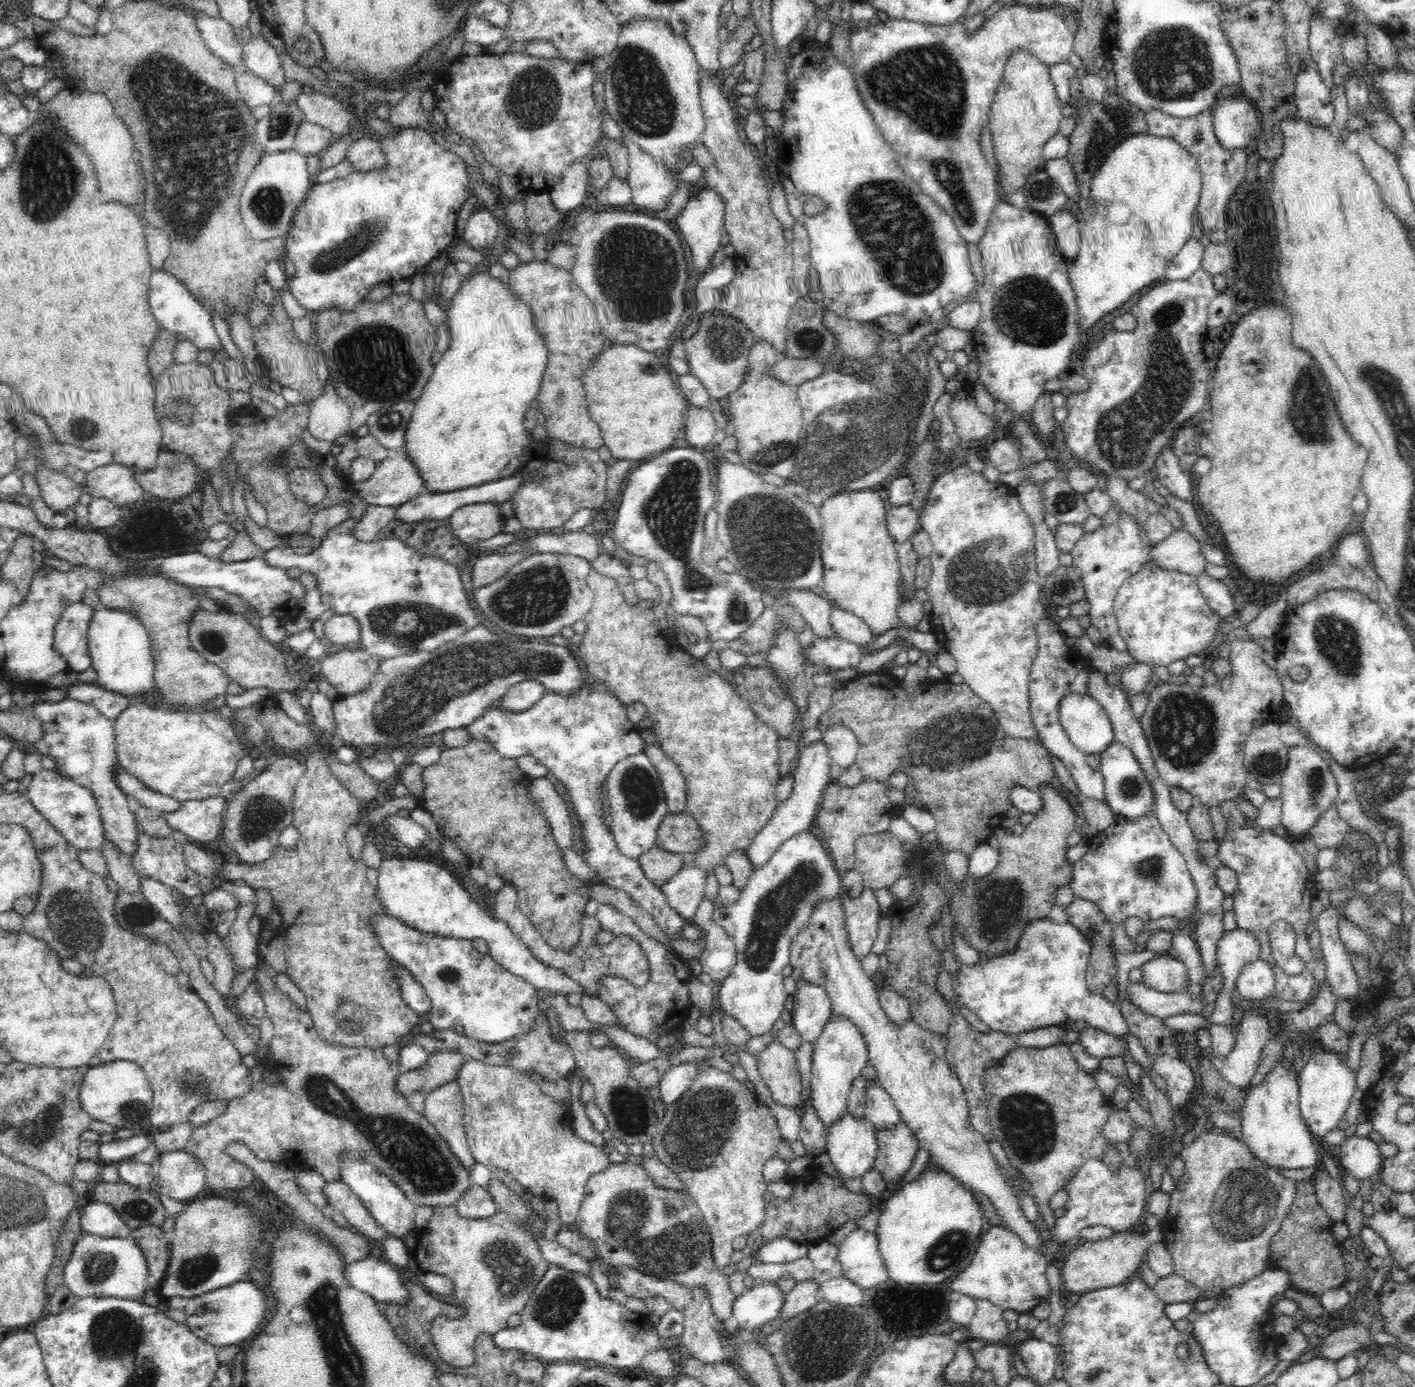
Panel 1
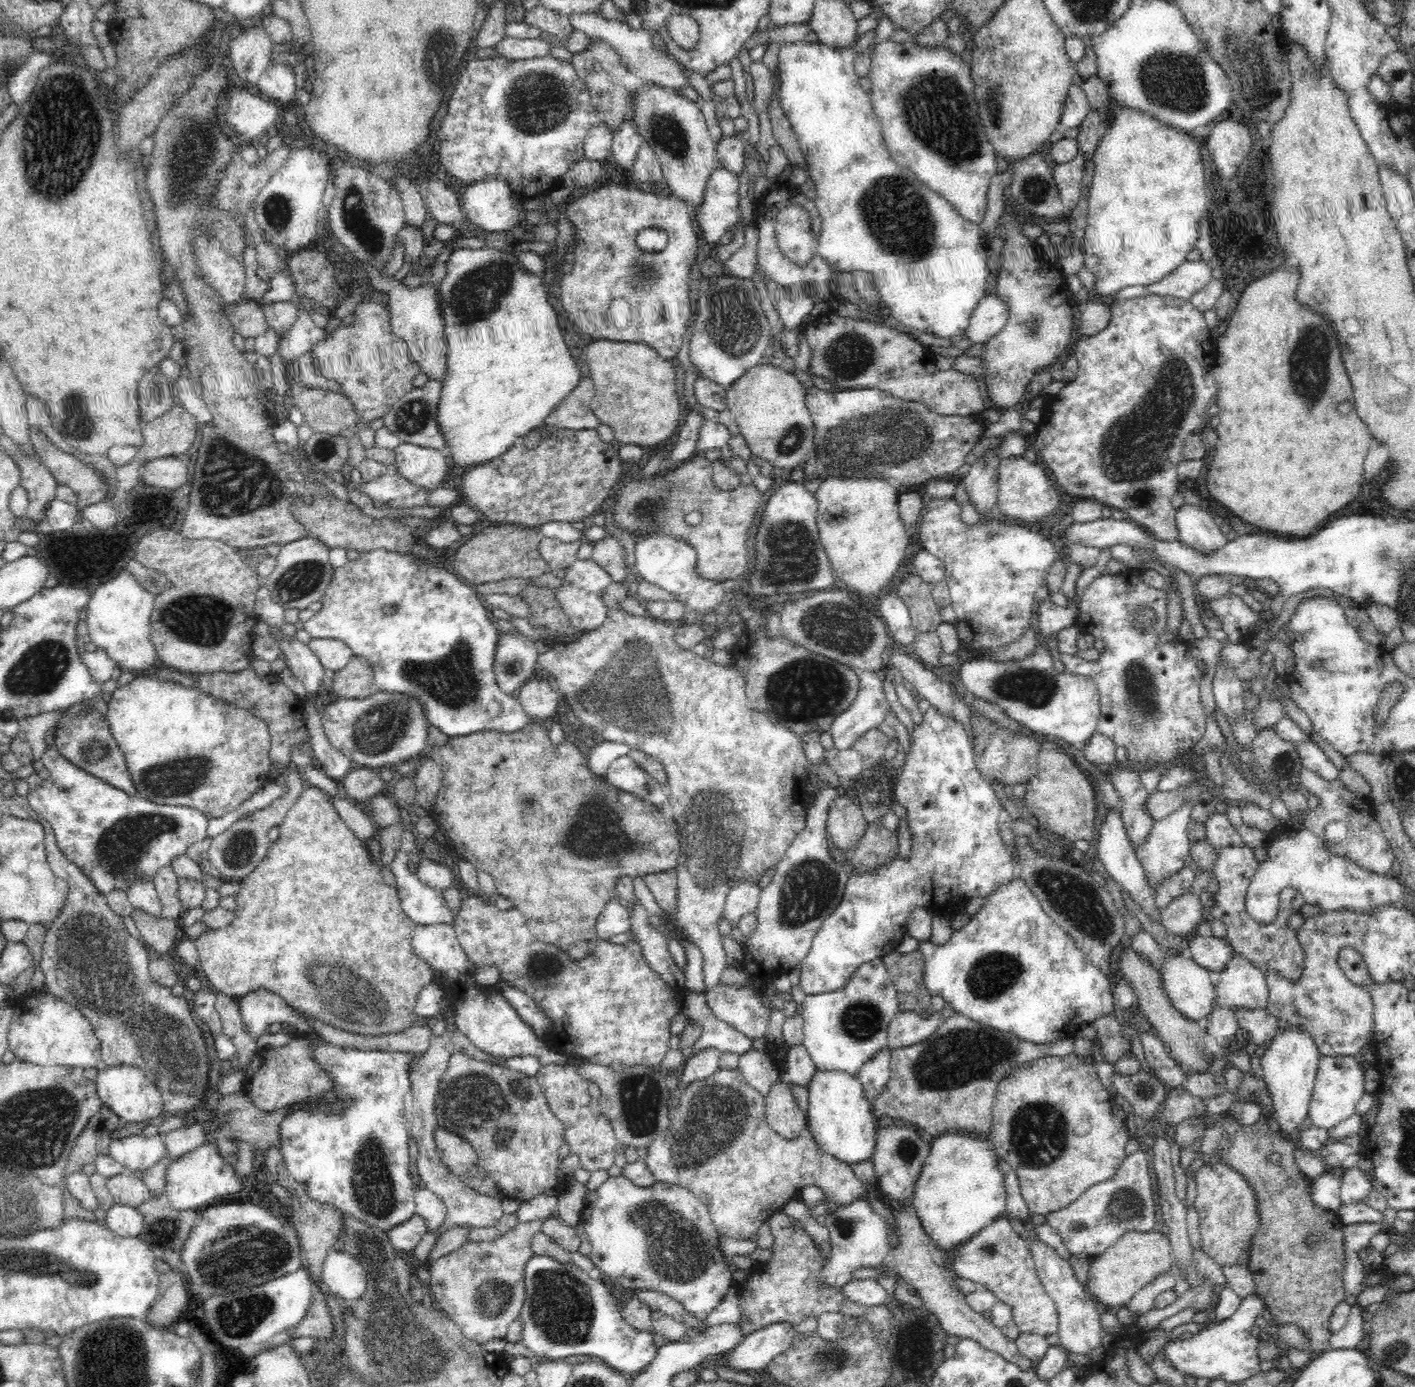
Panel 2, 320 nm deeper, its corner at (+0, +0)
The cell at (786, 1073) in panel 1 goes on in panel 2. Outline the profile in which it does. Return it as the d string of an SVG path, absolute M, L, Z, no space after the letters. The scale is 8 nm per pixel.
M777 1079L765 1097L765 1115L772 1130L782 1138L796 1138L807 1126L807 1113L796 1106L791 1086L783 1079Z

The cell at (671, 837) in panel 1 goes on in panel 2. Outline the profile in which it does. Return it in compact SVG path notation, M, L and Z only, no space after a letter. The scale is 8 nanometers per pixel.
M532 722L516 733L482 731L464 737L450 737L444 746L428 749L428 758L440 764L442 768L442 785L435 804L431 808L430 816L437 826L444 829L448 840L452 840L450 846L460 858L492 875L496 885L495 895L509 898L513 908L524 913L526 922L536 939L560 947L568 953L568 957L572 960L580 960L588 956L599 941L596 934L596 920L600 916L601 910L604 910L604 906L612 898L618 898L616 891L614 891L618 878L620 876L629 876L632 879L637 876L643 878L644 875L677 869L681 854L681 838L674 818L666 818L660 812L660 808L654 804L639 800L636 796L611 786L606 778L603 780L602 777L596 777L589 768L586 754L574 742L568 740L562 741L560 745L553 744L549 730L540 723Z

